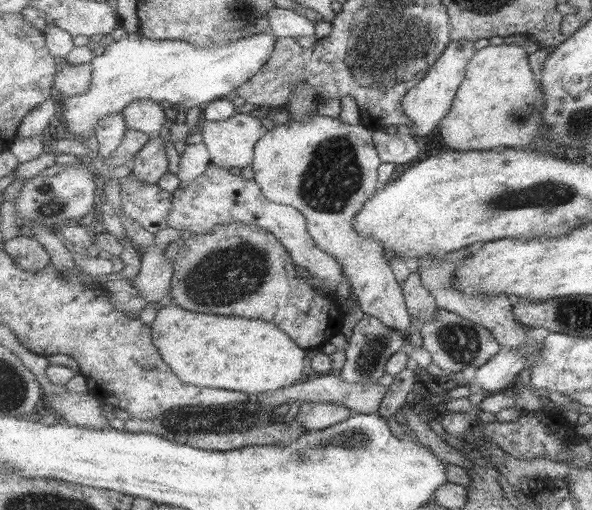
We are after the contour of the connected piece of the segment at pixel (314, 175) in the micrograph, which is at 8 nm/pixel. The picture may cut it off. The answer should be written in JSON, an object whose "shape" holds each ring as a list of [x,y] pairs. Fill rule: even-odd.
{"shape":[[[312,113],[312,119],[307,121],[297,121],[292,119],[289,123],[283,125],[278,125],[271,131],[267,132],[267,135],[263,139],[259,140],[257,143],[254,153],[254,165],[252,169],[254,170],[254,180],[261,186],[262,192],[269,201],[281,203],[283,205],[292,205],[295,209],[300,209],[301,213],[305,214],[308,218],[308,230],[312,233],[312,236],[316,239],[317,245],[321,246],[323,249],[327,250],[329,253],[336,257],[340,264],[343,266],[345,277],[349,284],[351,285],[351,296],[353,299],[359,303],[360,308],[371,317],[376,317],[379,321],[382,321],[385,325],[388,325],[391,329],[395,331],[400,331],[404,335],[404,348],[407,354],[410,355],[412,363],[419,368],[424,368],[425,370],[429,365],[431,365],[433,359],[431,353],[425,349],[425,346],[417,347],[412,344],[410,336],[412,335],[413,325],[411,324],[411,315],[409,311],[407,301],[404,296],[404,287],[397,283],[395,279],[395,273],[391,271],[389,267],[389,261],[387,261],[384,244],[372,237],[362,237],[359,235],[355,228],[352,226],[354,224],[354,217],[364,208],[364,205],[378,192],[380,183],[380,167],[383,165],[383,160],[380,158],[380,154],[377,152],[376,145],[373,139],[375,130],[365,127],[362,123],[359,125],[349,125],[341,120],[339,117],[333,118],[329,116],[321,116],[317,113]]]}

